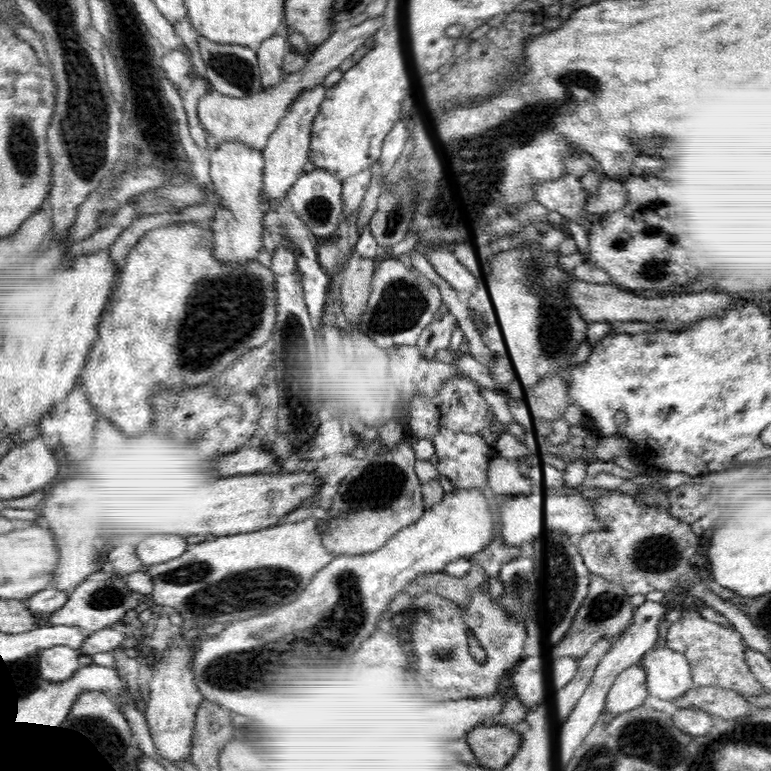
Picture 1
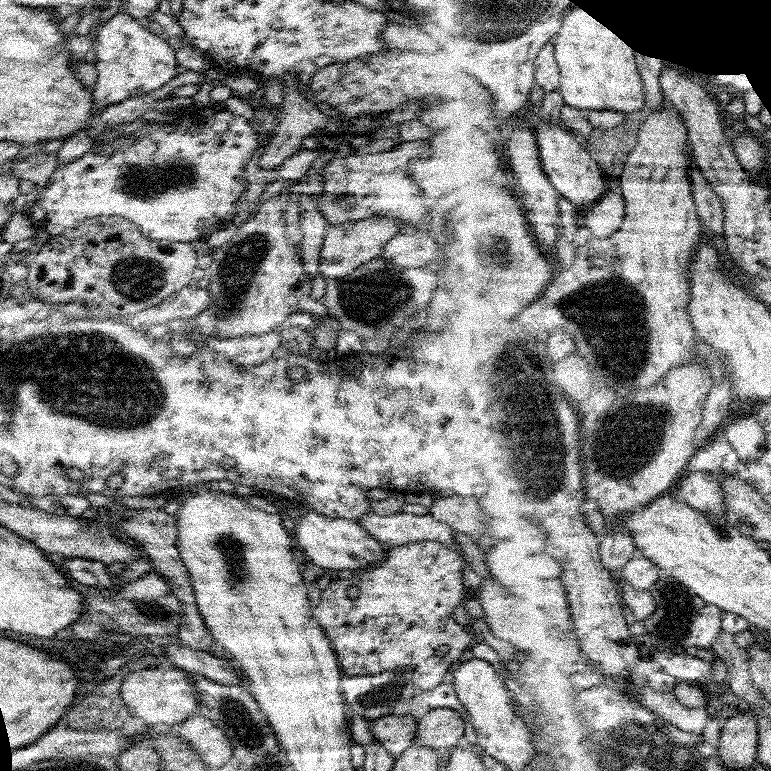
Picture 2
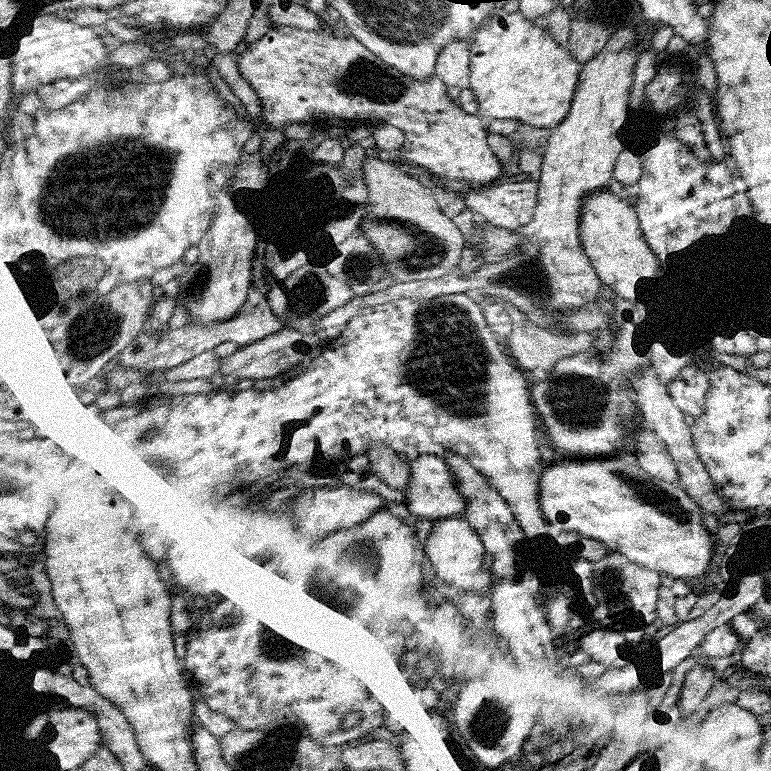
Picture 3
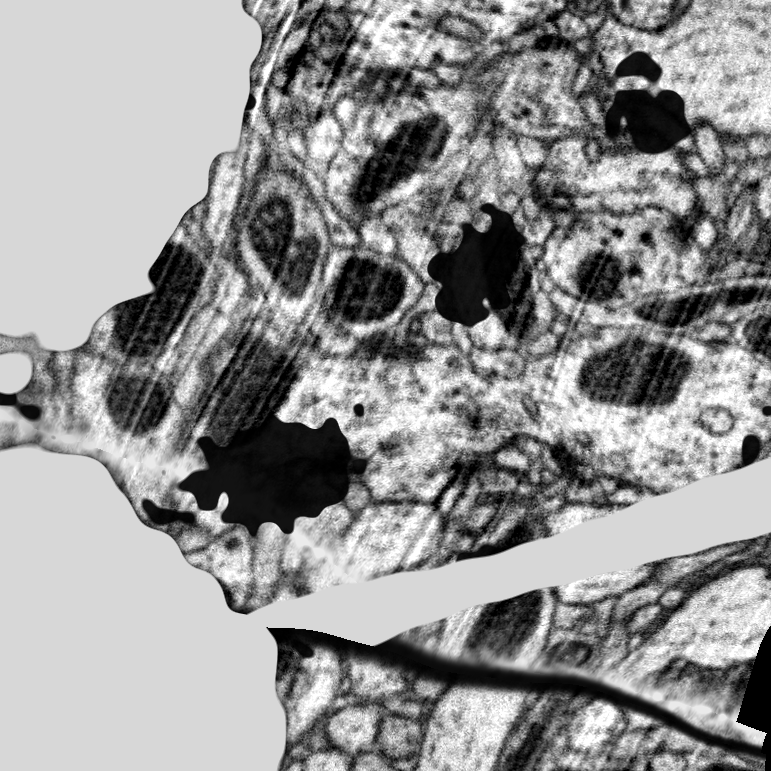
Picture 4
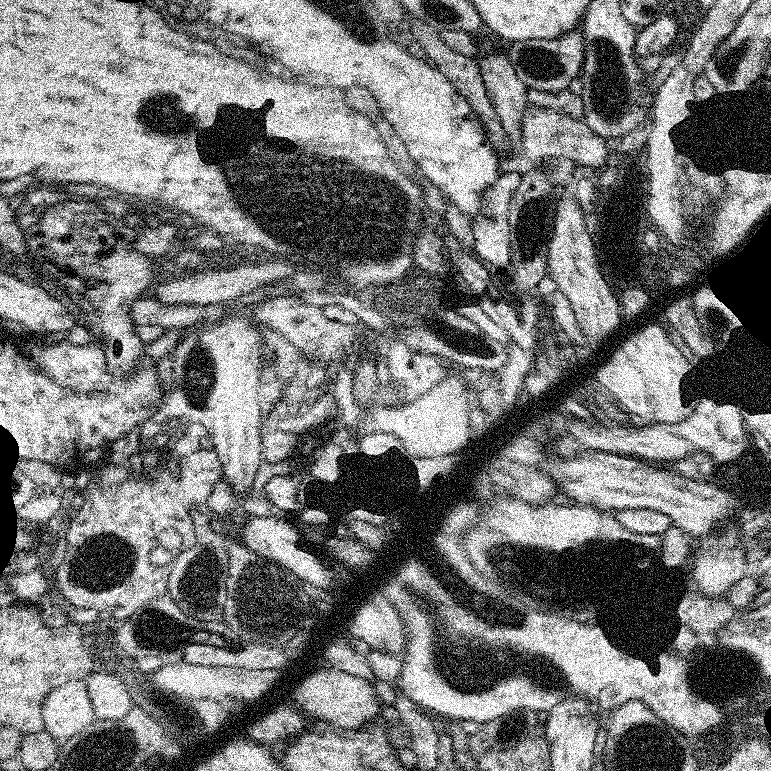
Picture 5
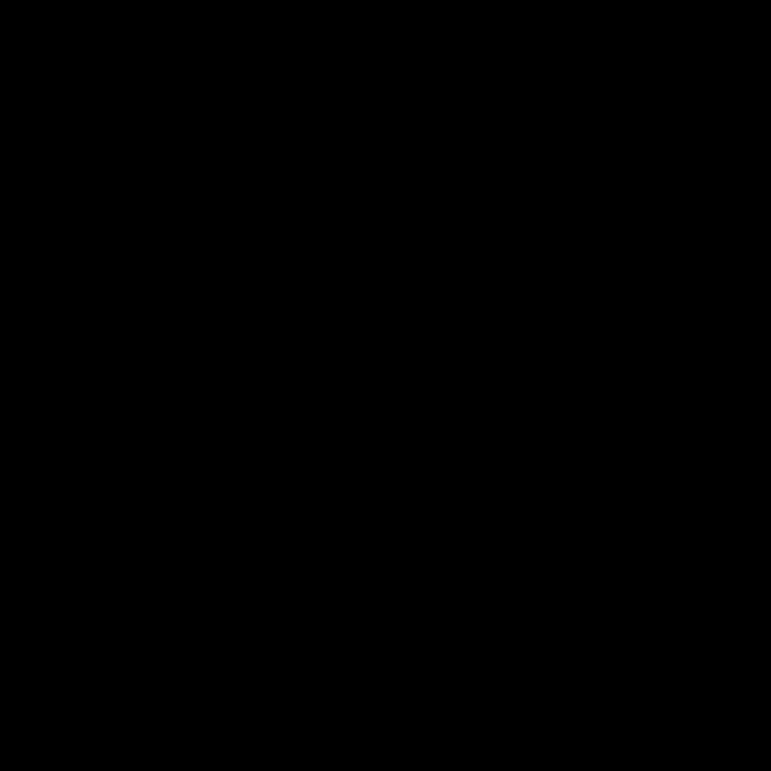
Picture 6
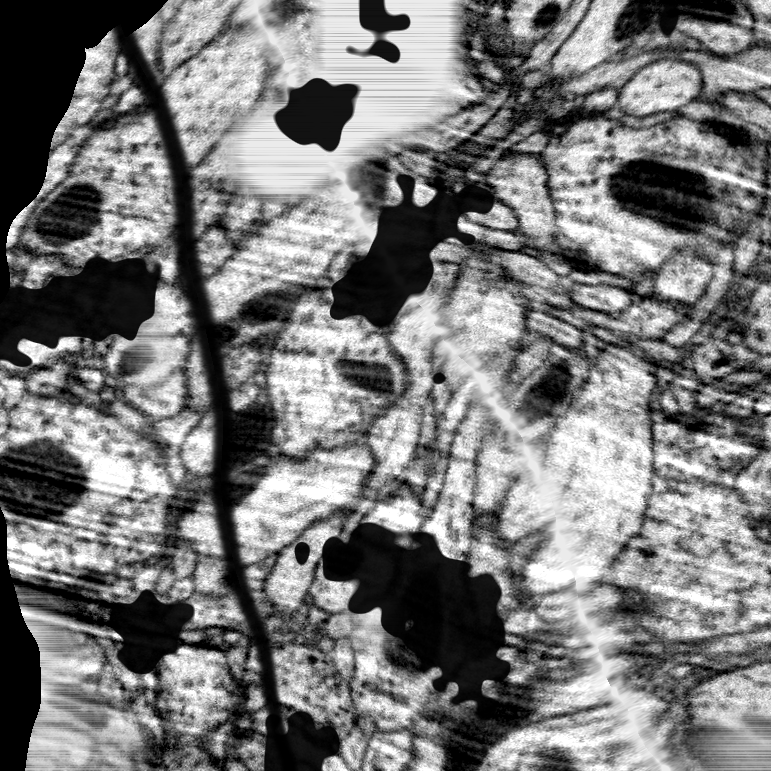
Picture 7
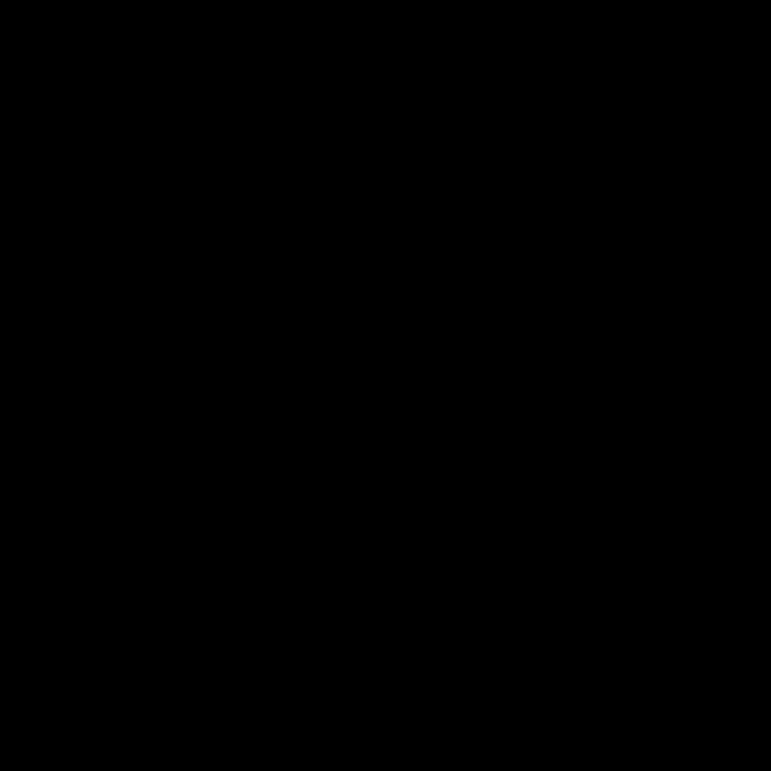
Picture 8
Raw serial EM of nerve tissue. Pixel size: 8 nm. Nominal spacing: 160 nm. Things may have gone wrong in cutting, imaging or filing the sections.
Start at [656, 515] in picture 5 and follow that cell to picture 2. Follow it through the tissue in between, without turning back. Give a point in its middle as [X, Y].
[638, 573]

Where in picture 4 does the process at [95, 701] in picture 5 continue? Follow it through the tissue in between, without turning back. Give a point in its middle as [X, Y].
[599, 722]

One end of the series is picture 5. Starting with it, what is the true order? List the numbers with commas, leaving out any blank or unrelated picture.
5, 1, 4, 2, 3, 7

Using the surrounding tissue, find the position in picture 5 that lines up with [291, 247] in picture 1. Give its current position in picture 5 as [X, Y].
[528, 261]

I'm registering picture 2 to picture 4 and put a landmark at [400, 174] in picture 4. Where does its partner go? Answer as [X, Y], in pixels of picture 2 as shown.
[355, 212]

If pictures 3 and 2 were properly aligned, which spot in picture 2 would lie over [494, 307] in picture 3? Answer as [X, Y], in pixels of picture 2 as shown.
[572, 338]

